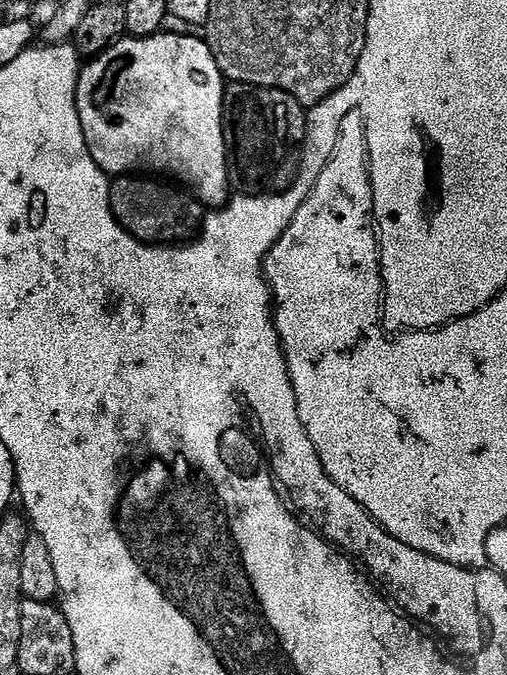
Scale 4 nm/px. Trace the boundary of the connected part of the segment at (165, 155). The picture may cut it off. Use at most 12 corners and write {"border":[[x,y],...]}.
{"border":[[129,35],[76,109],[109,177],[230,199],[226,81],[207,39]]}

